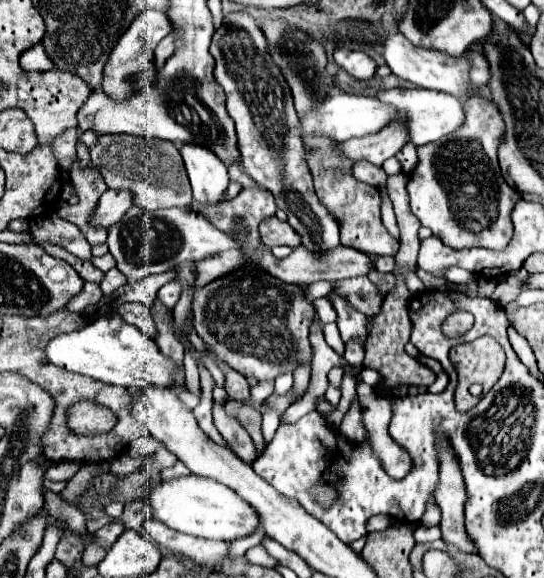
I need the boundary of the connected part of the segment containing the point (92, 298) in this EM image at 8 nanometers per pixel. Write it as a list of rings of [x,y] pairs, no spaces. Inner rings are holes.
[[[85,283],[83,293],[75,295],[75,299],[71,299],[71,303],[67,303],[65,309],[81,313],[81,311],[85,311],[87,305],[97,305],[101,301],[101,297],[103,297],[103,293],[101,293],[97,283]]]

